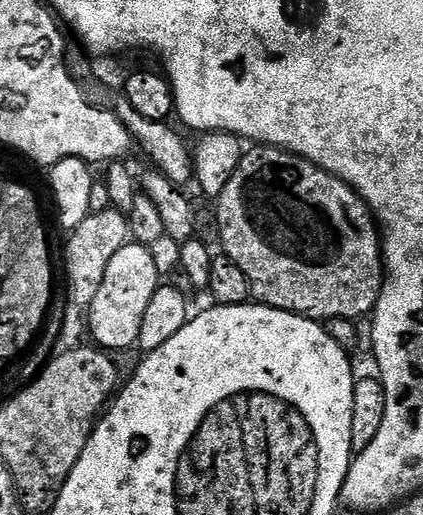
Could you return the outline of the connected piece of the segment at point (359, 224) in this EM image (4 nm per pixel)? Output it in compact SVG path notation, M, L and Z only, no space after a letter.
M261 146L249 149L238 164L234 176L230 176L230 184L222 188L219 198L215 199L216 226L220 229L220 242L224 245L223 253L245 274L250 287L250 294L257 303L272 306L275 310L285 310L291 314L300 314L303 318L327 320L329 318L347 318L360 320L360 317L371 315L372 309L380 295L384 283L384 255L382 253L382 234L378 223L372 217L368 205L356 195L352 187L347 186L340 178L315 166L310 160L298 157L288 150L279 150L276 146Z

